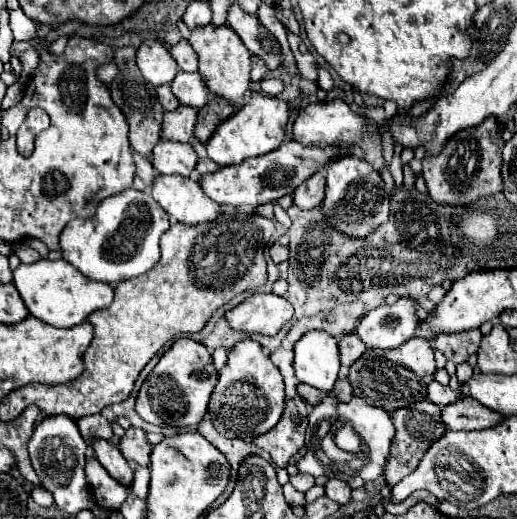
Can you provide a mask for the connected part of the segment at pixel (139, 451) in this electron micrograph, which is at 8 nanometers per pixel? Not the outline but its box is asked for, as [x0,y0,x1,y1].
[118,426,150,466]

